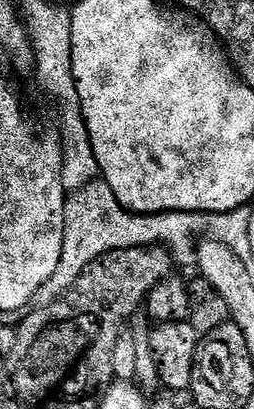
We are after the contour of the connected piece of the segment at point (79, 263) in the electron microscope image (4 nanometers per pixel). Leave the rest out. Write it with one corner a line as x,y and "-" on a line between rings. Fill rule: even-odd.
103,181
86,185
81,191
71,192
64,206
62,257
58,261
58,269
54,269
54,277
50,277
50,281
38,289
35,302
40,305
56,302
92,262
106,253
156,245
156,235
160,235
160,227
164,227
164,223
156,223
156,219
148,218
132,219
133,215
134,212
126,210
118,197
114,197
114,189
110,189
110,185

